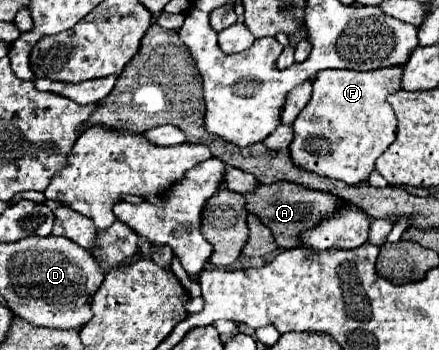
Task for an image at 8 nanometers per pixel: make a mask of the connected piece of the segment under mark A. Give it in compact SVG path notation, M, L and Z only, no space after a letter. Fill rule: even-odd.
M275 182L275 184L259 184L257 190L249 192L245 196L245 208L247 212L259 216L259 220L271 230L275 242L281 248L297 248L297 234L317 226L323 218L327 218L329 214L333 214L337 208L341 206L339 198L329 194L329 192L317 192L317 190L309 190L305 186L299 184L291 184L291 182Z

